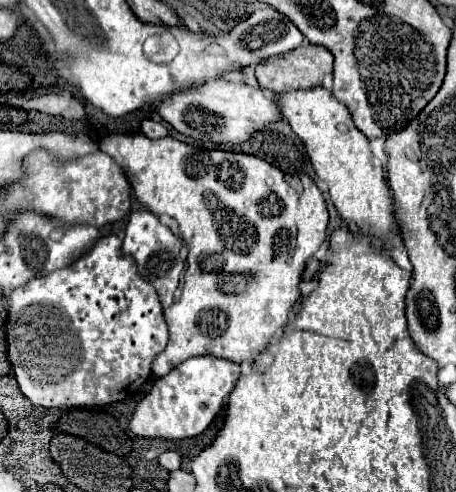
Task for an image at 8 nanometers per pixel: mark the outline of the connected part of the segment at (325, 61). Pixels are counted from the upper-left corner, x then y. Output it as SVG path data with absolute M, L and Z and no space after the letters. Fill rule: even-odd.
M303 43L301 47L293 49L291 53L285 53L281 57L263 61L257 65L255 69L255 77L259 81L259 85L267 91L271 91L273 95L281 95L285 91L297 91L297 89L315 89L323 85L323 79L327 73L333 71L333 55L319 45L311 45L311 43Z

